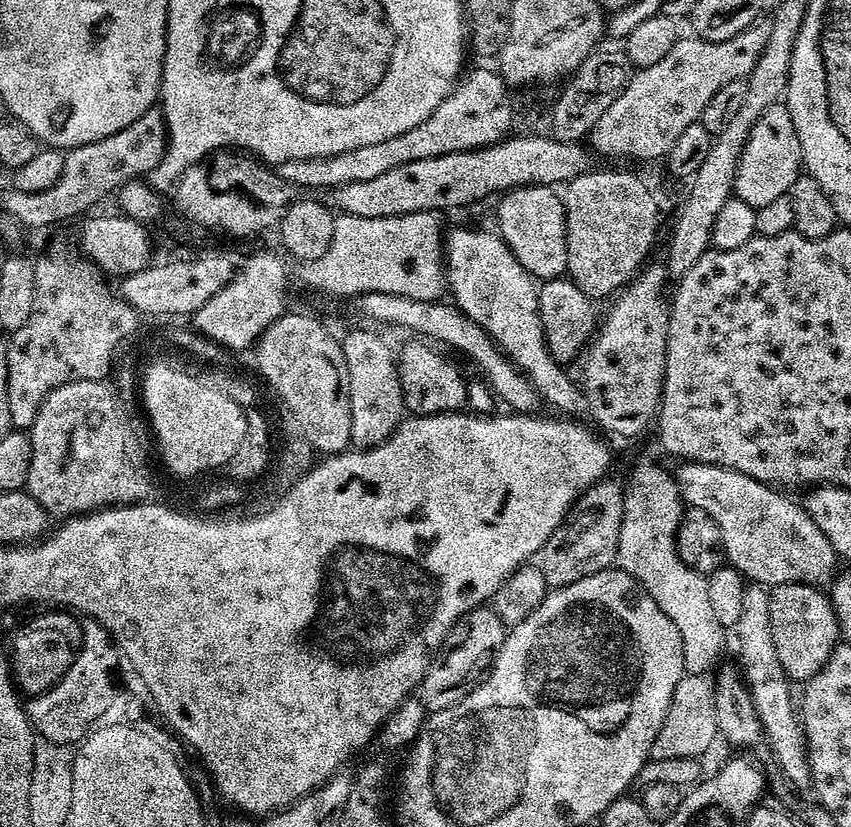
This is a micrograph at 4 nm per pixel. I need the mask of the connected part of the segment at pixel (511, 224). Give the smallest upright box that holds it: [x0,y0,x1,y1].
[499,187,568,281]

